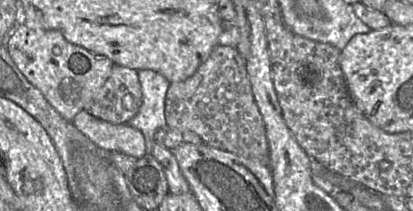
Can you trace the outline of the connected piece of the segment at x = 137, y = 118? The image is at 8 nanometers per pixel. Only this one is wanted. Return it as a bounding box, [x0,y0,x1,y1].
[128,70,170,154]

